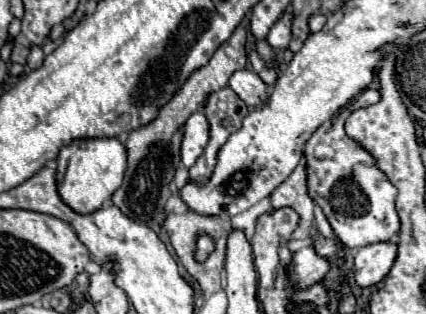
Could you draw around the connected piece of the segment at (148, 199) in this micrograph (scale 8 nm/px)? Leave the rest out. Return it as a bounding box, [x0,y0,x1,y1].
[111,17,247,223]

